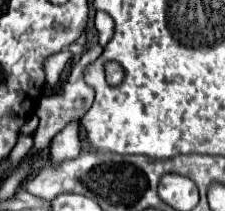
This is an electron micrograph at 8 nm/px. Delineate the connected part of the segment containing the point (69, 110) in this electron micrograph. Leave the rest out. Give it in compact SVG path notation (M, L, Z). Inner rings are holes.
M99 43L87 47L85 53L81 55L81 59L73 65L71 75L69 75L69 79L67 79L67 83L65 83L65 87L63 87L63 93L61 93L61 95L53 95L53 97L41 98L41 101L39 101L39 107L37 107L39 127L37 127L35 135L33 135L33 139L35 139L33 153L39 153L39 151L47 149L49 143L51 143L51 139L55 137L55 133L59 133L69 121L81 119L81 117L83 117L83 115L85 115L85 113L91 108L95 98L95 91L89 89L89 85L85 85L85 81L83 81L83 69L85 69L85 65L89 65L91 61L95 61L95 59L101 55L101 51L103 51L103 49L101 49Z

